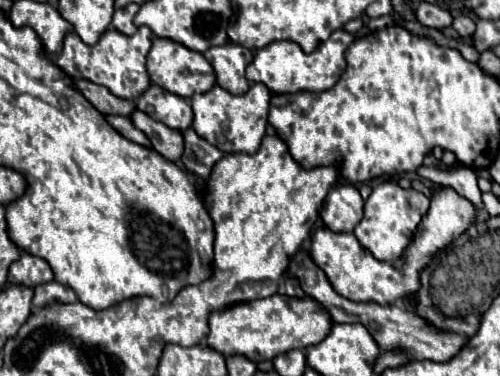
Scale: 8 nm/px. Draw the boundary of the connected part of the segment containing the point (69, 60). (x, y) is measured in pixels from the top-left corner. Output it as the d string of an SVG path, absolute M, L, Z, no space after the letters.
M140 26L136 34L124 36L116 30L106 30L100 40L94 46L88 46L80 40L78 34L70 32L68 38L64 38L64 48L56 58L56 64L68 72L74 80L90 80L94 84L106 86L114 96L124 100L138 100L148 88L150 88L150 76L146 70L146 56L150 52L154 34L148 30L148 26Z

